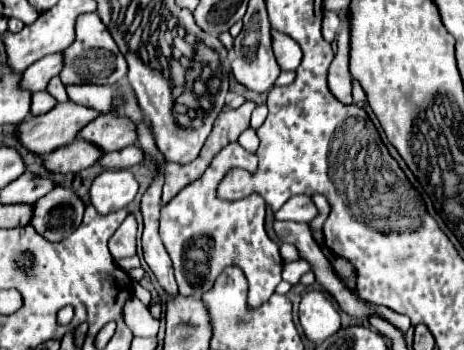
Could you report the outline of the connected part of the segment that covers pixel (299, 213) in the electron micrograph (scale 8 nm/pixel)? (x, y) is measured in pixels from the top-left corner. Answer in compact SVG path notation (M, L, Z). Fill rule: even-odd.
M293 195L277 213L275 219L287 219L287 221L313 221L319 215L317 207L313 205L309 195Z

